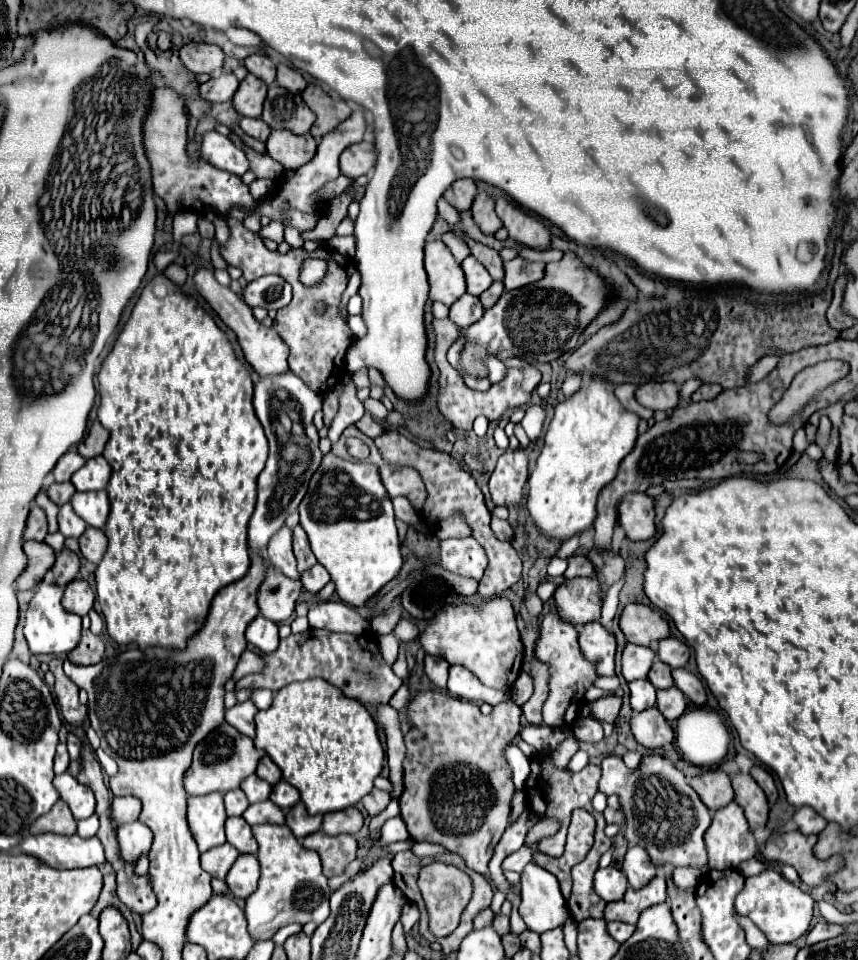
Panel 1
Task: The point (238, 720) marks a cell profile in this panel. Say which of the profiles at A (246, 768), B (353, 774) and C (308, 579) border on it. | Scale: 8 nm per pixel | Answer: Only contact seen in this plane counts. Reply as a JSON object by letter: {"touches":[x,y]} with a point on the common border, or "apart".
{"A":{"touches":[238,730]},"B":{"touches":[255,724]},"C":"apart"}

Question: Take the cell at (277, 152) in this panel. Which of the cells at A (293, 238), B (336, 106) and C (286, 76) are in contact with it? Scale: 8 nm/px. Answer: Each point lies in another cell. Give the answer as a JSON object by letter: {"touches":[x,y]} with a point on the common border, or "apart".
{"A":{"touches":[311,159]},"B":{"touches":[313,137]},"C":"apart"}

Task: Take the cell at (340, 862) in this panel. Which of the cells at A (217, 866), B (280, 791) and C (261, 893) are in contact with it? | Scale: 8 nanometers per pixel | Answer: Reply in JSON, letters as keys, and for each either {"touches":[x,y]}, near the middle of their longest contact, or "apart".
{"A":"apart","B":"apart","C":{"touches":[318,855]}}

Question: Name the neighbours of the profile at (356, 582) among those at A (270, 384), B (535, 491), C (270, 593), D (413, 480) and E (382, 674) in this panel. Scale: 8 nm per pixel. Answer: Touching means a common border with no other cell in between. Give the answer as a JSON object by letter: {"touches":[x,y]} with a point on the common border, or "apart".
{"A":{"touches":[308,483]},"B":"apart","C":"apart","D":{"touches":[380,478]},"E":"apart"}

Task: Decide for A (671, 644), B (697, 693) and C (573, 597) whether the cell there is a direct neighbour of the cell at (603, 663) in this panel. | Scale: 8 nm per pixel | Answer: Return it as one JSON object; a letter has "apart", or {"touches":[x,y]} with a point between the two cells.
{"A":"apart","B":"apart","C":{"touches":[588,622]}}

